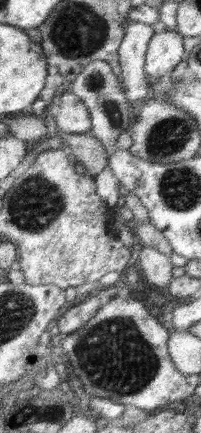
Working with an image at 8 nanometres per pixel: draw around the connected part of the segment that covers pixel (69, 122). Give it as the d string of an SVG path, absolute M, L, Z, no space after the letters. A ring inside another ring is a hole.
M66 92L61 98L61 106L54 121L63 131L70 133L85 133L93 130L93 114L81 95Z

